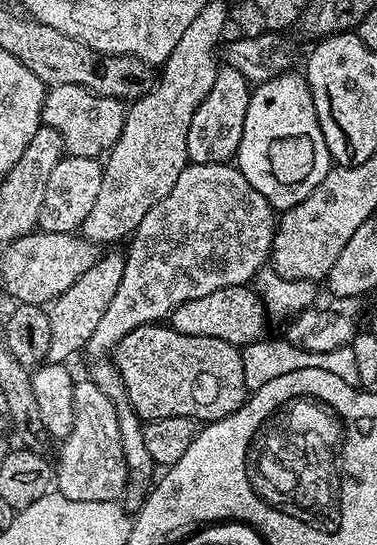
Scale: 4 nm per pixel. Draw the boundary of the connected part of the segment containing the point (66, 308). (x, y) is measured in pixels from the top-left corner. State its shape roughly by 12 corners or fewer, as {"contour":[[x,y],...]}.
{"contour":[[109,252],[48,305],[50,364],[72,361],[95,334],[126,253]]}

